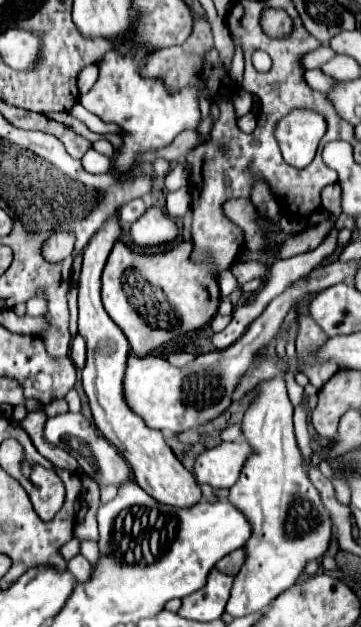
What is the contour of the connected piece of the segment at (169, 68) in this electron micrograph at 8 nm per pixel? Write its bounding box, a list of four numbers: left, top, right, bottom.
[142,18,212,92]

